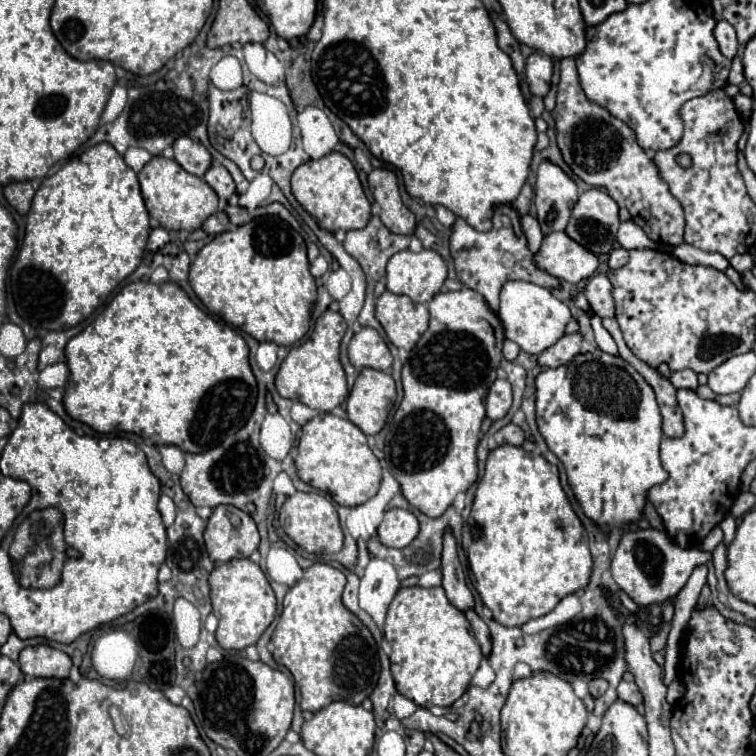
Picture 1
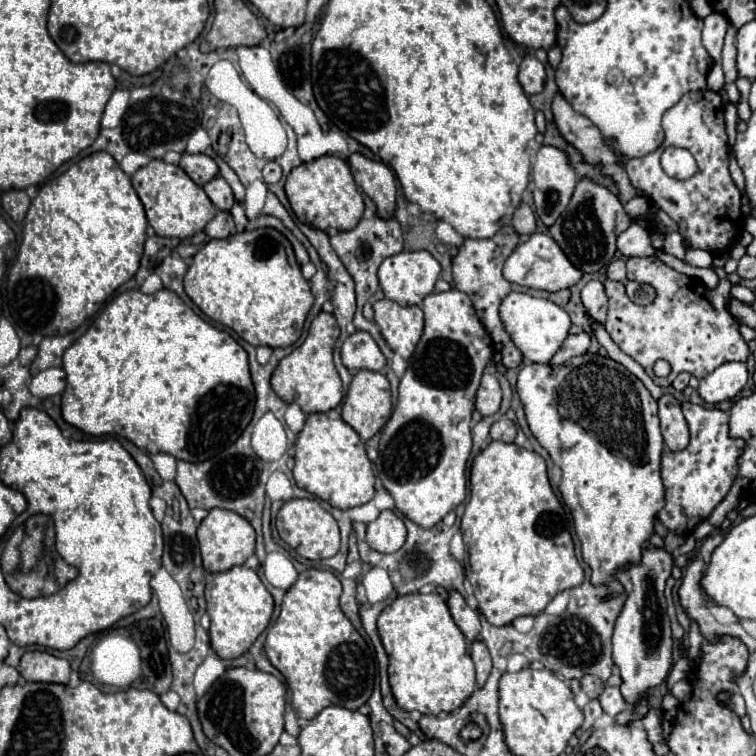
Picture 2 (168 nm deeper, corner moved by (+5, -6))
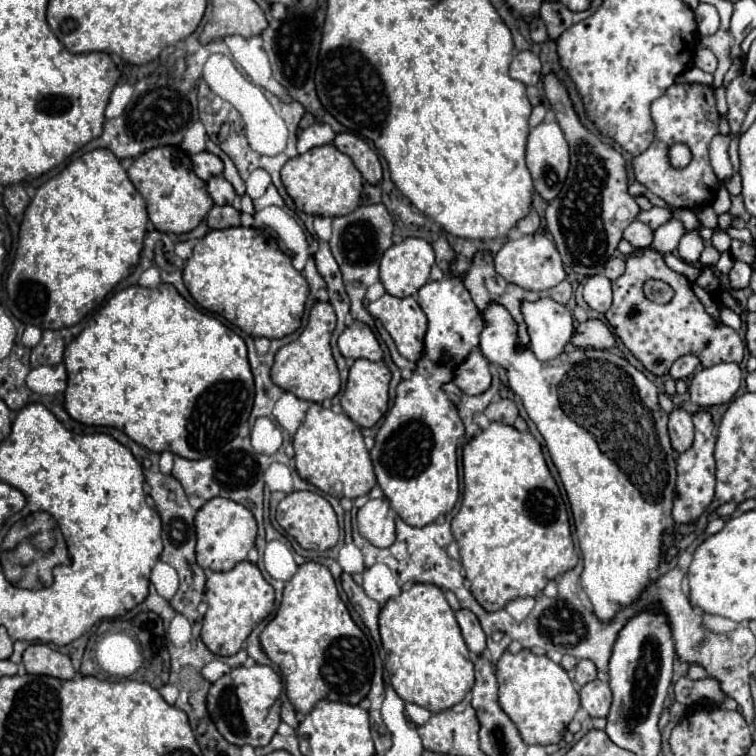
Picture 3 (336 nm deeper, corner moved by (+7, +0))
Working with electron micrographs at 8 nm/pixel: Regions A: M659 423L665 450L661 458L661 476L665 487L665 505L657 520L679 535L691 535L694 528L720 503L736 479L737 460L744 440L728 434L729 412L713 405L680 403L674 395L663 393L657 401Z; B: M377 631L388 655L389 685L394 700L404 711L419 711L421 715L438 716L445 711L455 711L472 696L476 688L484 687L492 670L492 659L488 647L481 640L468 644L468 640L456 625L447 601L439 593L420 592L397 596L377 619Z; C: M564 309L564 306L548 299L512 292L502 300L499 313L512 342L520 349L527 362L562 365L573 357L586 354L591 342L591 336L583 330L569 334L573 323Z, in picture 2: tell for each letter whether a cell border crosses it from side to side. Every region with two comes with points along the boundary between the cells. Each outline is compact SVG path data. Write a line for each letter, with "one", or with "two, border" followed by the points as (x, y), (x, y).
A: two, border (681, 404), (683, 417), (687, 423), (689, 441), (681, 450), (666, 449)
B: two, border (470, 644), (469, 654), (474, 666), (477, 687)
C: two, border (569, 334), (548, 361), (549, 363)

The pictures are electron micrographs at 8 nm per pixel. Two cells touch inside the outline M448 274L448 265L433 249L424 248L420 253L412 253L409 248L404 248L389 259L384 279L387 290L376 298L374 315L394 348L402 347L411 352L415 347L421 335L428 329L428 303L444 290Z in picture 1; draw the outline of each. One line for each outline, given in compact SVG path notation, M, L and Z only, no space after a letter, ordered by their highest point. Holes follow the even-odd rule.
M409 248L398 251L389 259L386 267L386 289L398 295L407 295L415 304L428 304L437 293L444 290L444 283L448 279L448 265L439 253L433 249L424 248L420 253L412 253Z
M386 290L376 298L374 315L393 347L410 351L428 329L428 304L415 304L407 295Z

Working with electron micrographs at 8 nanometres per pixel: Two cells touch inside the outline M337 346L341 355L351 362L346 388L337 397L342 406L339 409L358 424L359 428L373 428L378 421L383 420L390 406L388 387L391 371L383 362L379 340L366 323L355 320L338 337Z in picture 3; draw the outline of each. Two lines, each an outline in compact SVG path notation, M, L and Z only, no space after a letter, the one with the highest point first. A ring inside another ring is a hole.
M355 320L344 329L338 337L337 346L341 355L350 362L357 359L383 361L383 351L375 333L366 323L360 321Z
M366 359L353 360L349 366L348 381L341 395L337 397L340 400L340 411L344 412L359 428L373 428L378 421L383 420L385 413L389 411L390 401L388 387L390 384L391 371L383 361L367 361Z

